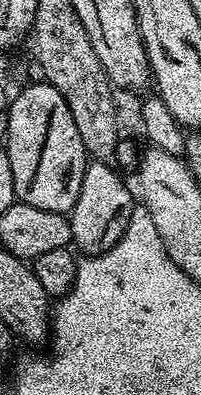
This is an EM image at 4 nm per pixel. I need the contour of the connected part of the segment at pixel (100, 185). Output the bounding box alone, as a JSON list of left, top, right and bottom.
[68,163,136,256]

